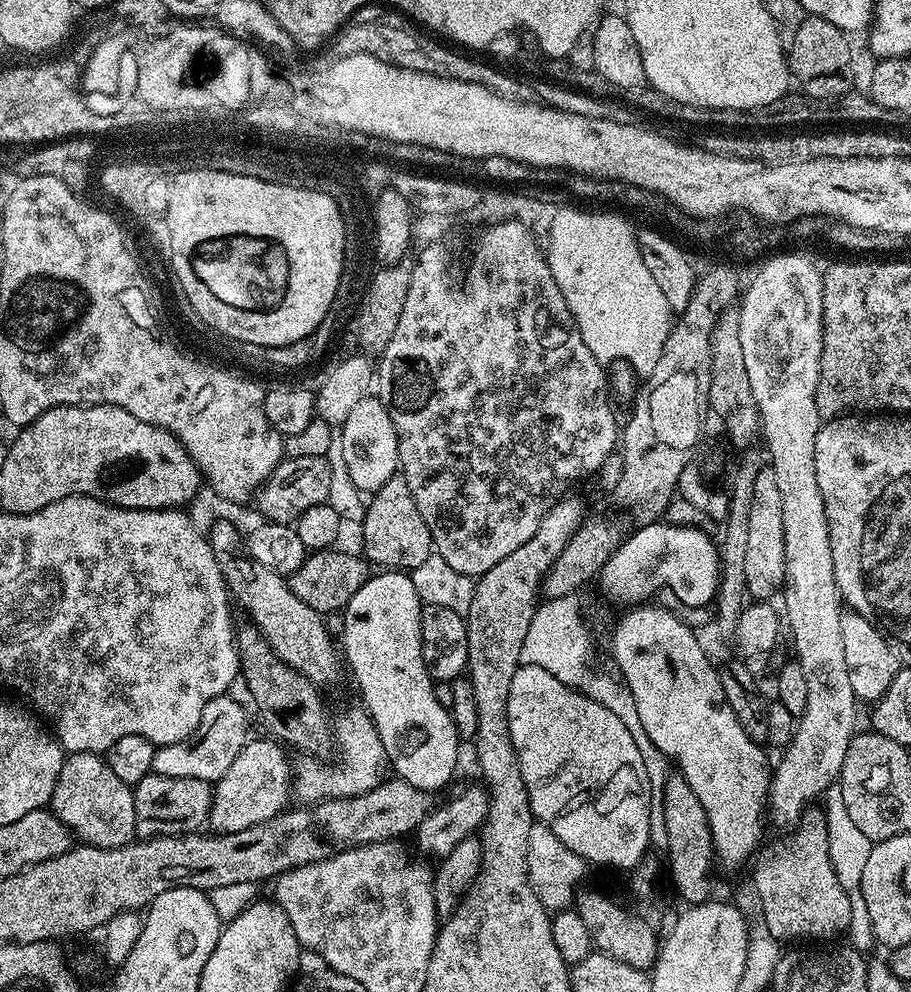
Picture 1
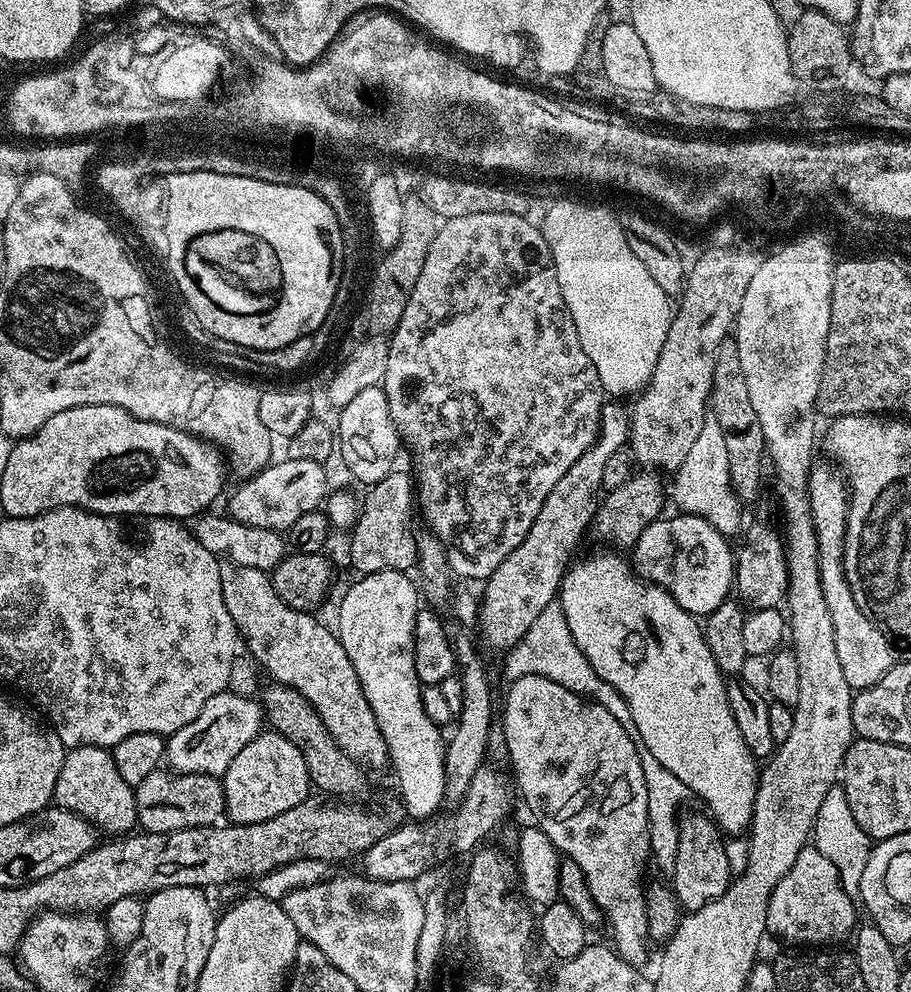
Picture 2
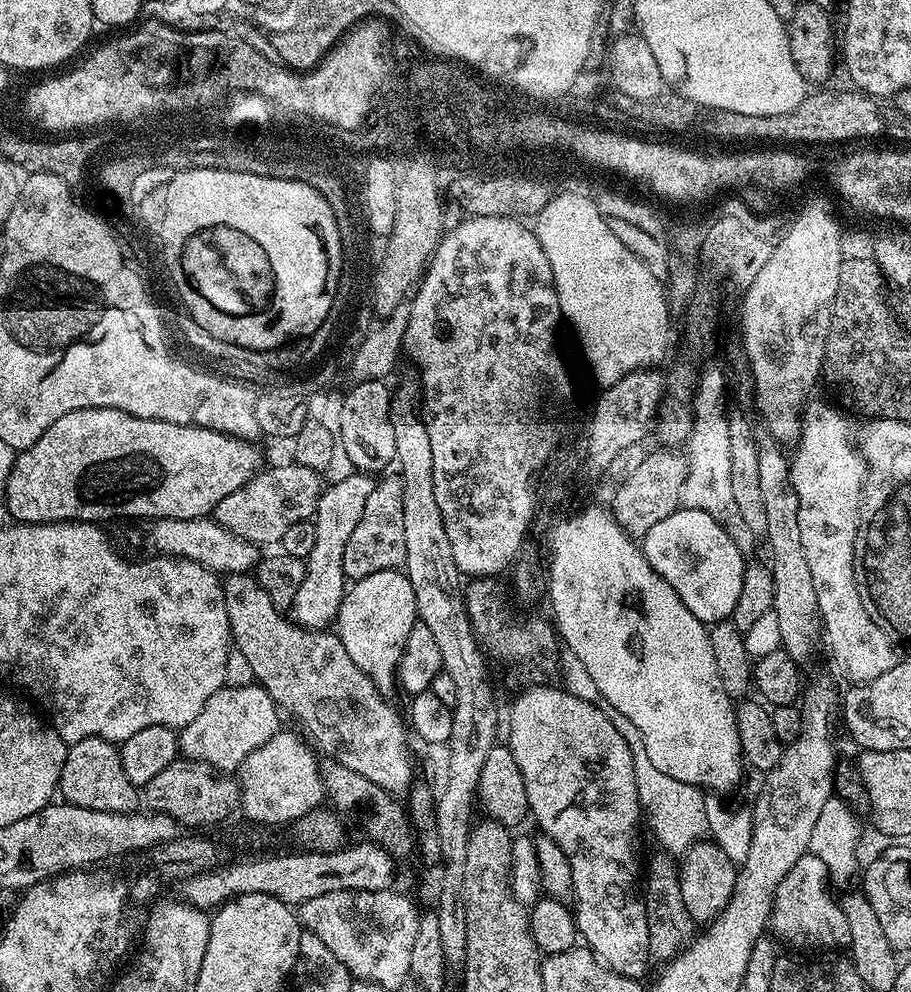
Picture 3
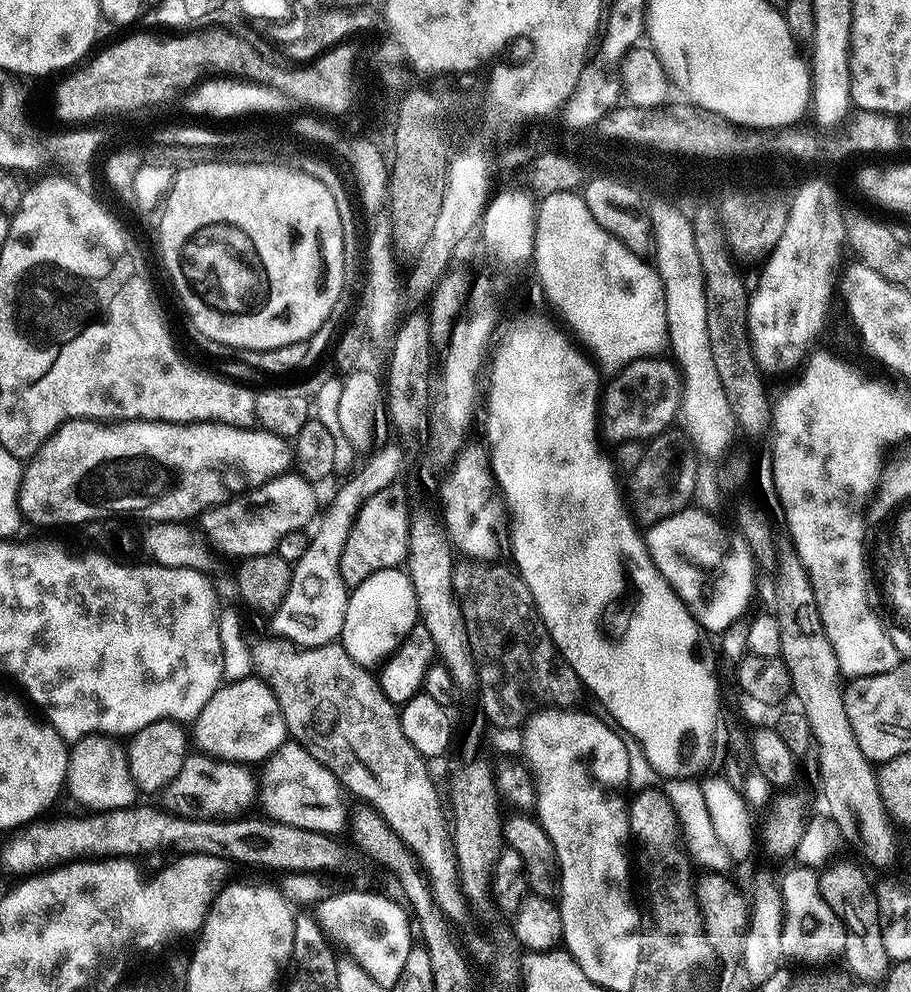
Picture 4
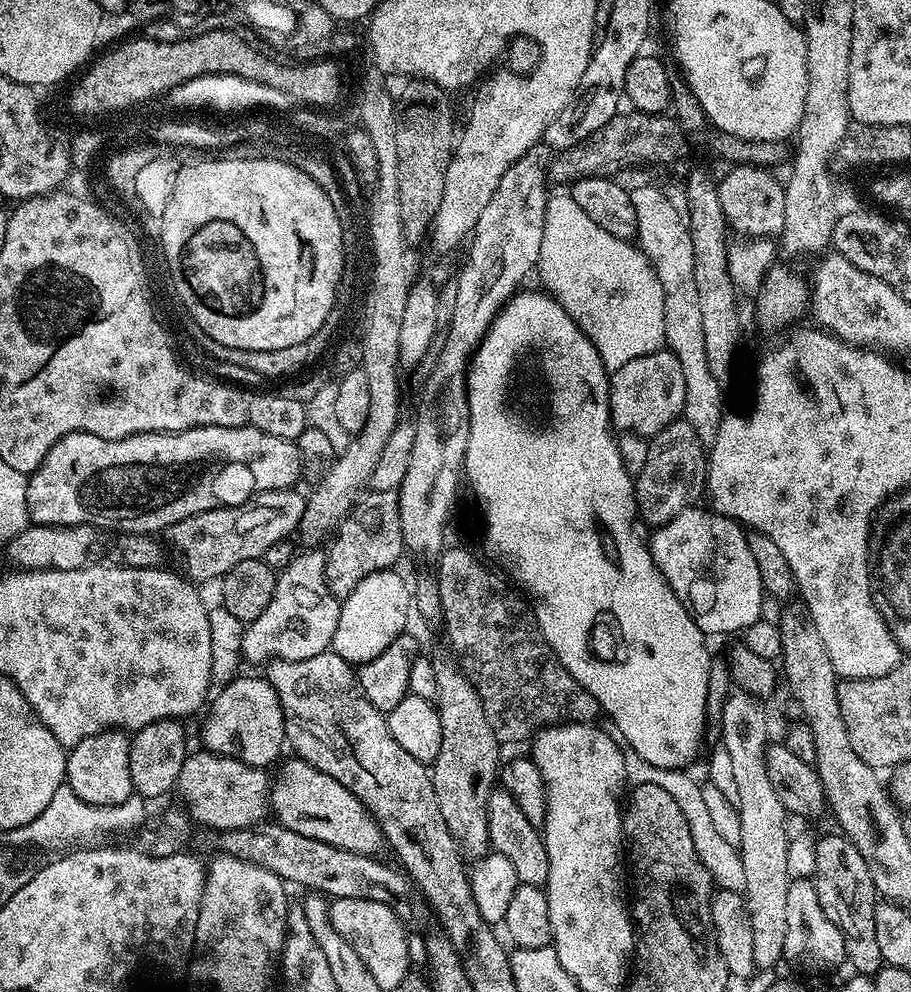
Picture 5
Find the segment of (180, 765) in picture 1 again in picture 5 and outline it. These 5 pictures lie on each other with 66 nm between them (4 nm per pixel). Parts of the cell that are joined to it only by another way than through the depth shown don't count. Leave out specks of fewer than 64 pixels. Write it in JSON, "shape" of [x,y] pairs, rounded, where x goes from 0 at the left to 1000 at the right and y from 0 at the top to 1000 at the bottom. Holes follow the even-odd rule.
{"shape":[[[268,681],[265,685],[255,683],[250,690],[237,702],[237,707],[227,715],[228,723],[224,726],[224,750],[223,753],[229,758],[237,758],[240,762],[251,762],[258,766],[265,766],[271,770],[278,770],[281,774],[293,775],[294,769],[307,758],[312,750],[312,730],[314,723],[312,714],[307,711],[305,700],[301,692],[293,684],[281,681]]]}

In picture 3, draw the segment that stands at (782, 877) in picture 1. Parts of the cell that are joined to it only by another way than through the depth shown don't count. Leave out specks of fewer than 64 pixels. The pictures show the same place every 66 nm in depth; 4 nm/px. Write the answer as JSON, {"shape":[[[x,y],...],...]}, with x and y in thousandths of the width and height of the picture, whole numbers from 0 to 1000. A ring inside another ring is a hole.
{"shape":[[[890,859],[883,862],[854,893],[847,913],[846,936],[865,953],[880,958],[930,955],[933,933],[930,932],[929,921],[924,920],[919,904],[913,903],[909,895],[911,884],[902,867]]]}

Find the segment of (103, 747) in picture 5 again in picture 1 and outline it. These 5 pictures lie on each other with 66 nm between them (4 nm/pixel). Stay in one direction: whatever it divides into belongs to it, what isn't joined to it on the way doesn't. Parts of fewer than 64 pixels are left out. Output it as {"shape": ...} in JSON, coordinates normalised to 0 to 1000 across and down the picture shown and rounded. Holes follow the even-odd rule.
{"shape":[[[80,758],[71,761],[68,776],[64,776],[64,788],[59,788],[59,800],[55,817],[79,839],[85,848],[101,851],[104,855],[133,855],[150,846],[147,829],[146,791],[134,788],[125,776],[121,776],[117,765],[104,758]]]}

